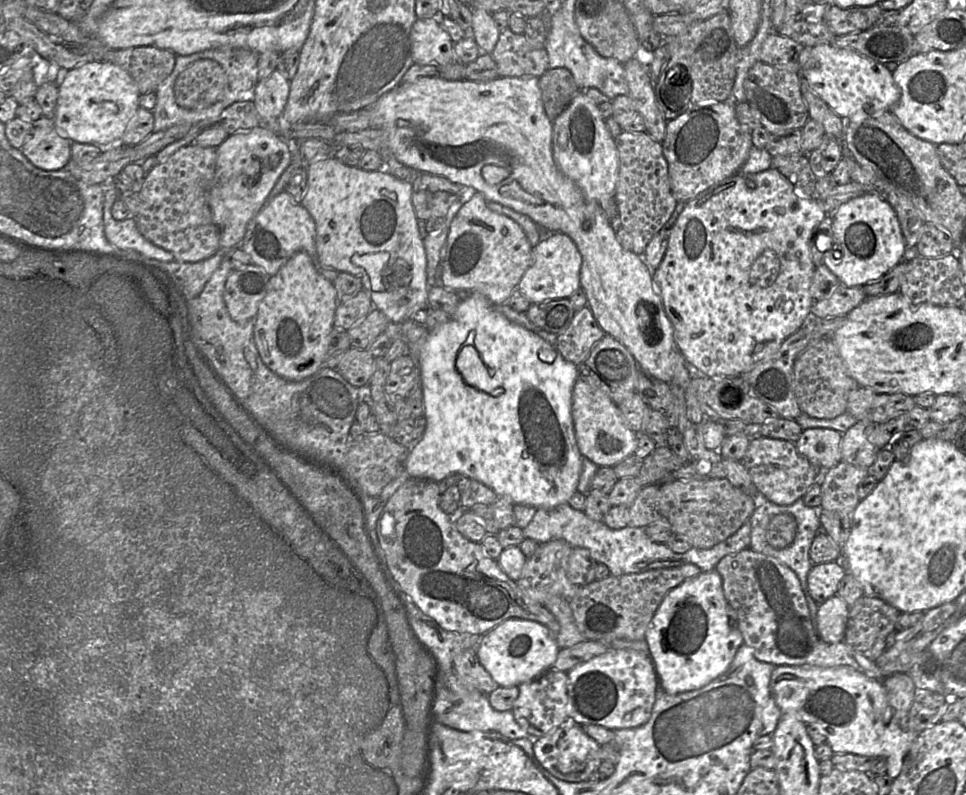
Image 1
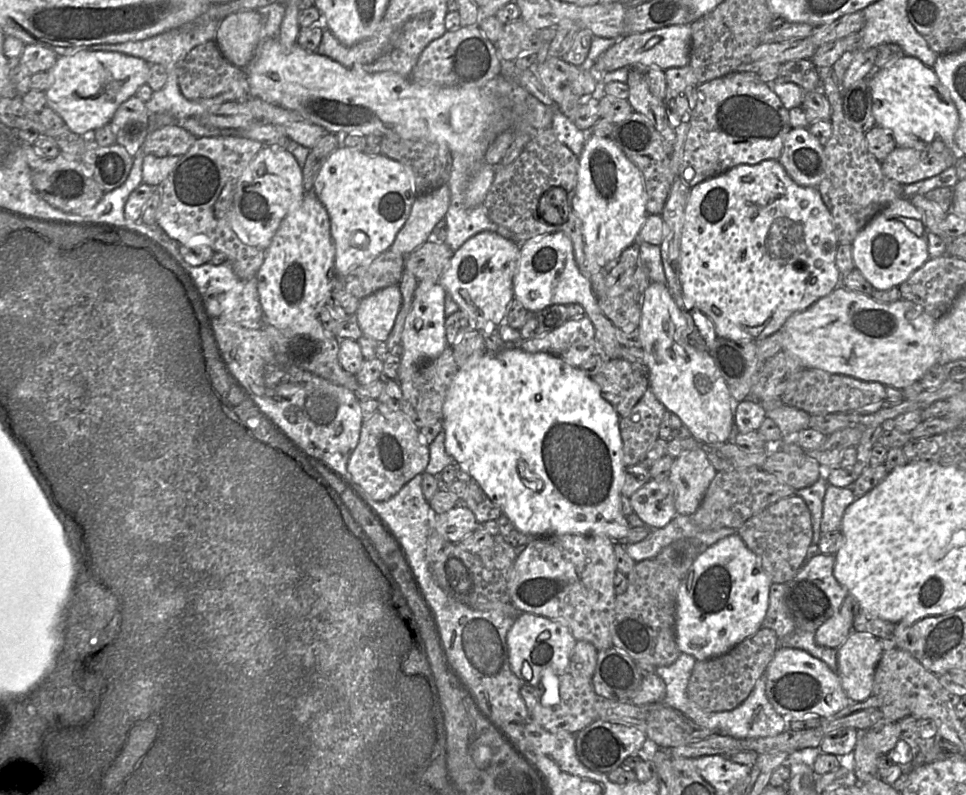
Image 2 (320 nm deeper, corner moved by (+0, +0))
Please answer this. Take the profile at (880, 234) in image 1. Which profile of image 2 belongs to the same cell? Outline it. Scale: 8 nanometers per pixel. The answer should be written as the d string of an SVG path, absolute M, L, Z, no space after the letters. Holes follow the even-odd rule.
M905 197L896 199L879 212L855 237L852 252L855 268L876 290L898 287L930 259L925 226L923 236L914 234L905 224L907 219L922 220L920 211Z

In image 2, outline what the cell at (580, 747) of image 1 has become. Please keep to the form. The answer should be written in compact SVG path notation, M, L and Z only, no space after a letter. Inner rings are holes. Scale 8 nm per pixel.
M597 719L576 735L575 749L580 762L594 772L609 773L620 767L629 756L637 755L645 744L646 735L636 726Z

